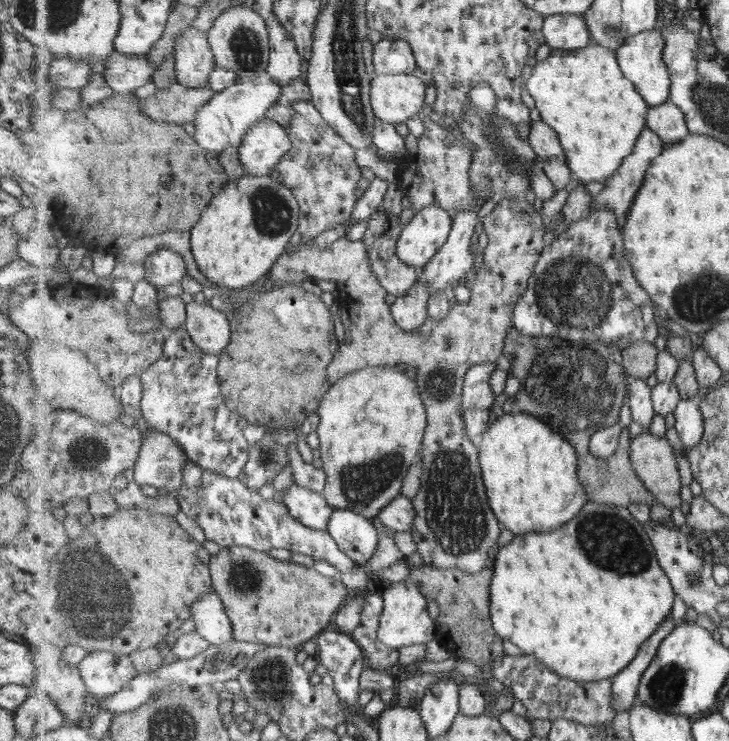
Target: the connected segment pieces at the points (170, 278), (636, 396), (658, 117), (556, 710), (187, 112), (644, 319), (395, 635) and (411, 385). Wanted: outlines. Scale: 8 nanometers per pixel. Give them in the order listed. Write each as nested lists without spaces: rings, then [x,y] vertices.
[[[167,248],[153,252],[146,258],[145,263],[147,278],[157,286],[177,284],[187,276],[187,266],[183,262],[183,256]]]
[[[629,378],[629,402],[633,420],[640,422],[645,431],[649,431],[656,410],[652,401],[652,388],[645,380]]]
[[[673,103],[653,107],[648,111],[647,127],[665,142],[678,143],[691,136],[684,113]]]
[[[505,655],[493,662],[493,674],[503,684],[509,686],[517,699],[528,710],[528,716],[553,722],[559,718],[577,718],[579,723],[597,725],[617,721],[613,704],[613,679],[581,682],[559,676],[547,664],[533,655]]]
[[[178,82],[155,92],[141,100],[141,113],[147,114],[152,120],[157,114],[157,120],[179,125],[194,123],[199,108],[209,103],[215,94],[210,85],[189,88]]]
[[[603,206],[603,208],[599,208],[599,210],[595,210],[595,212],[591,211],[588,215],[577,221],[578,222],[571,224],[571,227],[564,234],[561,234],[557,241],[551,242],[551,244],[544,248],[544,252],[540,256],[535,272],[529,281],[527,292],[525,292],[523,298],[517,302],[517,306],[515,306],[515,310],[513,310],[513,327],[519,329],[524,335],[561,337],[562,339],[577,342],[603,341],[617,346],[619,349],[629,348],[632,343],[637,341],[655,342],[657,336],[660,334],[659,324],[657,324],[657,320],[655,320],[655,313],[657,313],[658,310],[651,295],[645,290],[644,286],[641,286],[641,283],[637,280],[637,277],[635,277],[631,261],[629,261],[627,254],[625,254],[625,236],[618,226],[615,212],[613,212],[609,206]]]
[[[397,583],[379,588],[384,596],[384,612],[380,619],[378,638],[386,646],[400,650],[405,646],[427,644],[434,640],[437,633],[437,621],[431,618],[427,606],[429,600],[416,584]]]
[[[400,366],[365,367],[331,384],[317,413],[320,422],[315,431],[320,437],[321,460],[327,474],[325,498],[334,509],[347,508],[376,521],[381,510],[402,494],[408,470],[417,463],[424,446],[428,410],[416,380],[404,374]]]

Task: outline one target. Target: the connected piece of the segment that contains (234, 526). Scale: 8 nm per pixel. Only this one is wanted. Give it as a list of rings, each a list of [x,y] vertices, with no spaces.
[[[185,463],[185,481],[179,487],[176,498],[187,517],[192,518],[204,531],[205,537],[222,547],[245,545],[258,551],[269,552],[273,548],[309,555],[313,559],[326,560],[337,571],[352,572],[360,565],[349,558],[328,530],[309,528],[299,522],[289,507],[278,500],[265,500],[257,490],[250,489],[239,477],[205,471],[199,463]]]

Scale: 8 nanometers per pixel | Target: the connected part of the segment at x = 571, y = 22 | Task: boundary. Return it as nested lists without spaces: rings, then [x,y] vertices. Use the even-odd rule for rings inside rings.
[[[559,13],[548,16],[543,34],[552,50],[577,50],[593,44],[584,15]]]

